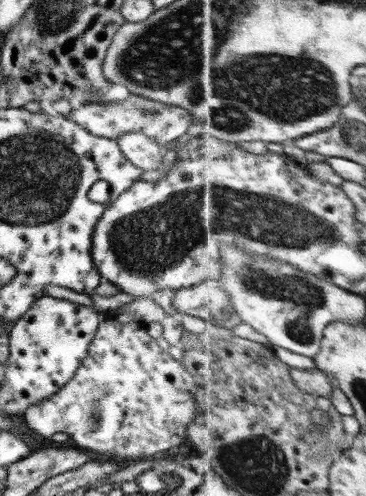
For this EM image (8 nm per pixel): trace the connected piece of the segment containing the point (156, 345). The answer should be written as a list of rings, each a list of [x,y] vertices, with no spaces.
[[[104,320],[100,322],[74,377],[56,395],[26,409],[23,414],[26,426],[44,438],[63,432],[69,436],[72,445],[109,456],[111,460],[153,457],[174,446],[180,447],[187,443],[187,428],[198,409],[195,399],[196,390],[201,388],[198,360],[197,351],[175,352],[162,341],[152,338],[138,323]]]

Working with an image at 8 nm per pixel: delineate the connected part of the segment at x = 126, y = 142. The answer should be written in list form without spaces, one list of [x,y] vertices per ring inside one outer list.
[[[129,132],[117,138],[124,156],[144,171],[160,170],[163,167],[164,149],[153,138],[142,132]]]

